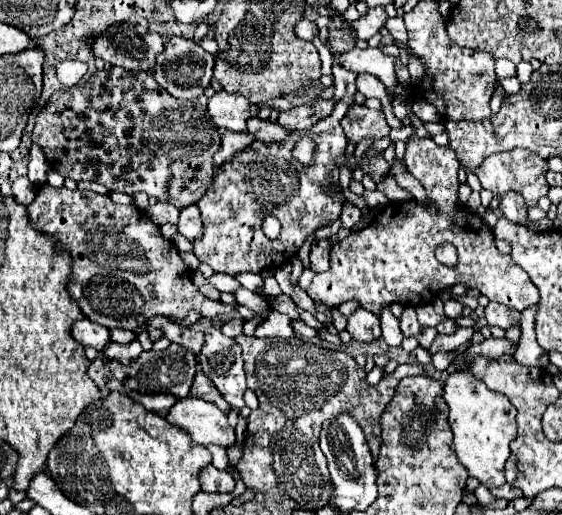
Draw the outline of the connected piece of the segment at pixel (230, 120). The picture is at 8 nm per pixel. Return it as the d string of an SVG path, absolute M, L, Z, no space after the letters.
M218 91L208 101L208 113L214 123L228 131L244 131L250 117L250 101L242 99L240 93Z

